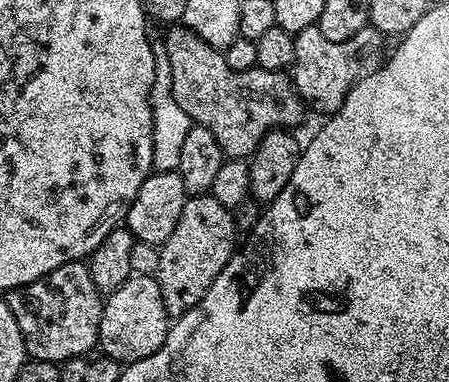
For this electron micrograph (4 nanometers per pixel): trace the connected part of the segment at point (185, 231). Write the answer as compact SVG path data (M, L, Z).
M209 194L187 195L184 210L180 210L180 222L176 222L176 230L172 230L172 235L158 250L160 270L156 279L167 316L177 318L198 307L204 294L208 294L212 282L216 282L220 270L224 270L234 256L238 239L240 233L234 225L231 209L220 206L220 202L216 202L216 198Z

